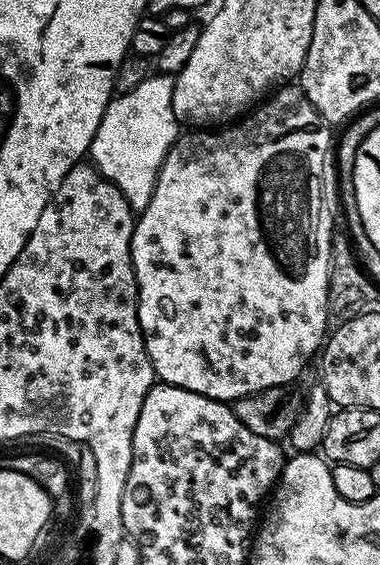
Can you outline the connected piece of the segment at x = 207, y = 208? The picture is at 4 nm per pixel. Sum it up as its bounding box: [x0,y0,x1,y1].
[131,83,335,403]

